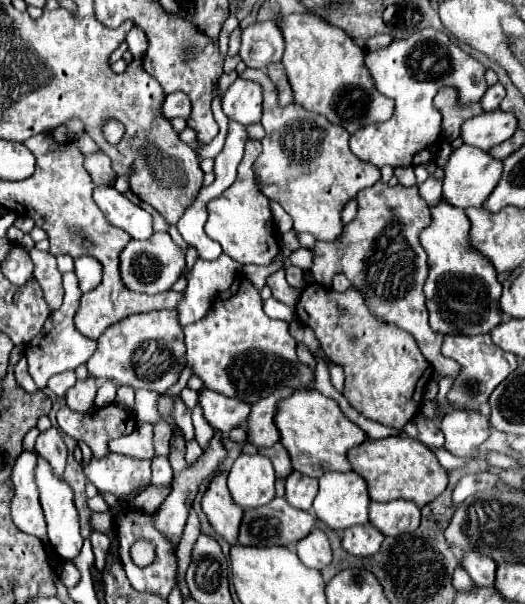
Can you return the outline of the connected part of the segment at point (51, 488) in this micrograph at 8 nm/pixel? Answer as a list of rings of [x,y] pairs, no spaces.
[[[38,458],[36,464],[36,484],[40,490],[40,504],[46,516],[46,524],[48,524],[48,540],[54,548],[54,552],[62,558],[62,562],[70,562],[80,554],[82,548],[82,536],[80,536],[80,526],[78,526],[78,512],[72,500],[72,490],[64,480],[54,480],[54,476],[50,476],[50,470],[46,468],[46,460]]]

